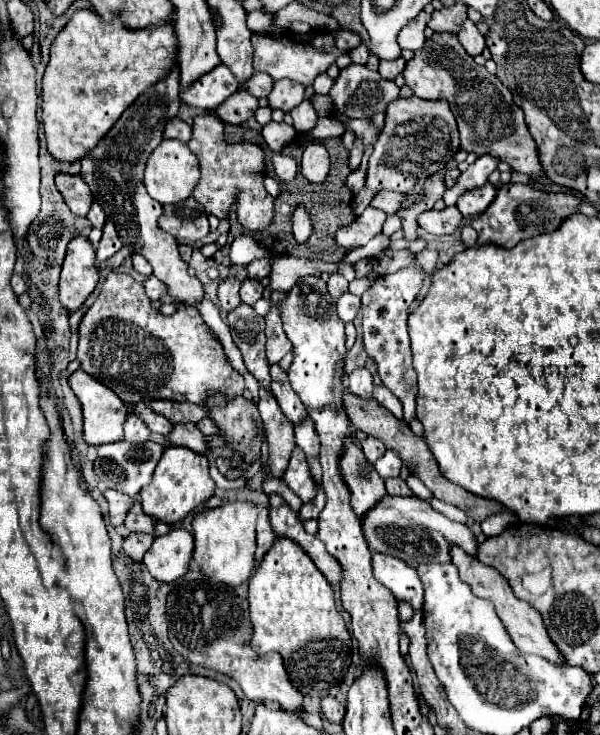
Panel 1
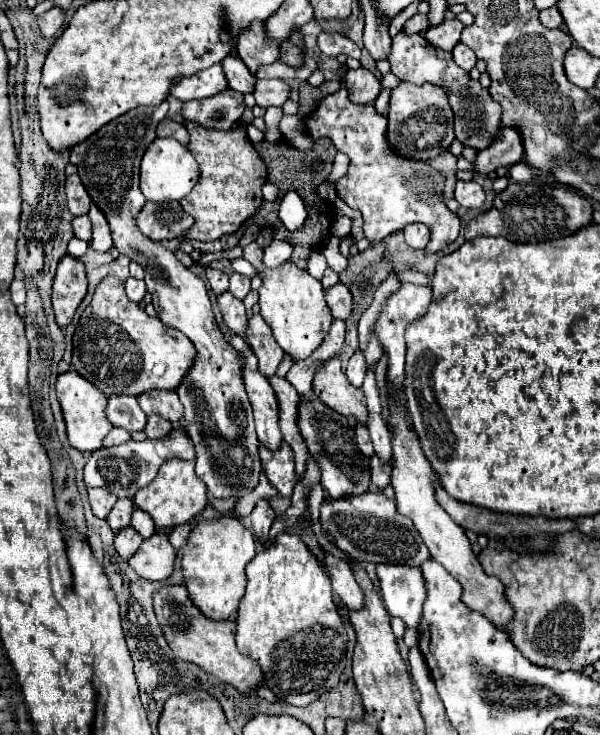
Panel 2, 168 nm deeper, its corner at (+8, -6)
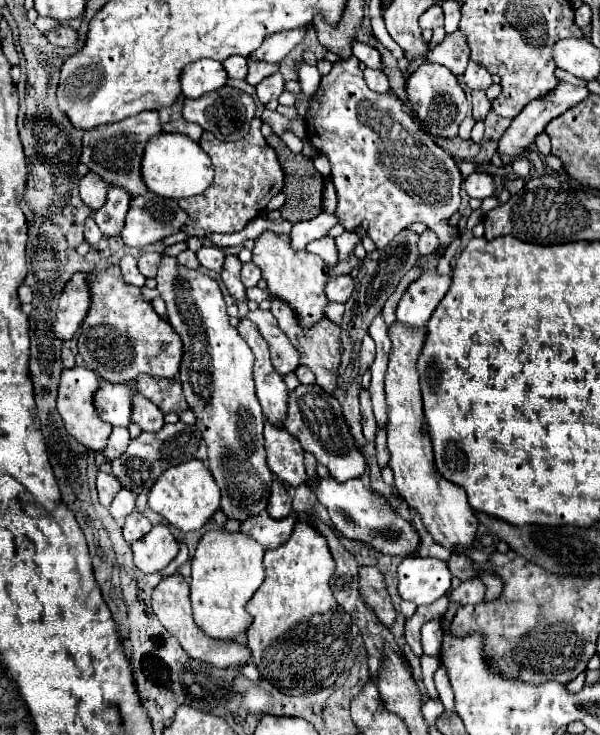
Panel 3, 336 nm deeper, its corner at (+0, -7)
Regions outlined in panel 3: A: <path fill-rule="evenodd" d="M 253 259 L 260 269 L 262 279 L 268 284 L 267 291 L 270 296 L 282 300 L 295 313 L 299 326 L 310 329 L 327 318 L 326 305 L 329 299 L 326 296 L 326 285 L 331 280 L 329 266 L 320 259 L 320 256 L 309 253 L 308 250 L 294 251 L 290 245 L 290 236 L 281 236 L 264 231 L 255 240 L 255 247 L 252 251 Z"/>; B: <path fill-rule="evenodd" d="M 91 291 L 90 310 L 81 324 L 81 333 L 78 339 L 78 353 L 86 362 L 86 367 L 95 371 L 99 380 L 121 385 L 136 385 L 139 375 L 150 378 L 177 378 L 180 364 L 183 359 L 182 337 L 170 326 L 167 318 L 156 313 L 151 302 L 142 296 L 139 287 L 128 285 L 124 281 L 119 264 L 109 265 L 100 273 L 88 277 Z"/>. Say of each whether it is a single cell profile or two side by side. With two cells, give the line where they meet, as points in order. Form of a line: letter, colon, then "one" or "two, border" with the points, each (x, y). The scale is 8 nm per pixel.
A: one
B: one

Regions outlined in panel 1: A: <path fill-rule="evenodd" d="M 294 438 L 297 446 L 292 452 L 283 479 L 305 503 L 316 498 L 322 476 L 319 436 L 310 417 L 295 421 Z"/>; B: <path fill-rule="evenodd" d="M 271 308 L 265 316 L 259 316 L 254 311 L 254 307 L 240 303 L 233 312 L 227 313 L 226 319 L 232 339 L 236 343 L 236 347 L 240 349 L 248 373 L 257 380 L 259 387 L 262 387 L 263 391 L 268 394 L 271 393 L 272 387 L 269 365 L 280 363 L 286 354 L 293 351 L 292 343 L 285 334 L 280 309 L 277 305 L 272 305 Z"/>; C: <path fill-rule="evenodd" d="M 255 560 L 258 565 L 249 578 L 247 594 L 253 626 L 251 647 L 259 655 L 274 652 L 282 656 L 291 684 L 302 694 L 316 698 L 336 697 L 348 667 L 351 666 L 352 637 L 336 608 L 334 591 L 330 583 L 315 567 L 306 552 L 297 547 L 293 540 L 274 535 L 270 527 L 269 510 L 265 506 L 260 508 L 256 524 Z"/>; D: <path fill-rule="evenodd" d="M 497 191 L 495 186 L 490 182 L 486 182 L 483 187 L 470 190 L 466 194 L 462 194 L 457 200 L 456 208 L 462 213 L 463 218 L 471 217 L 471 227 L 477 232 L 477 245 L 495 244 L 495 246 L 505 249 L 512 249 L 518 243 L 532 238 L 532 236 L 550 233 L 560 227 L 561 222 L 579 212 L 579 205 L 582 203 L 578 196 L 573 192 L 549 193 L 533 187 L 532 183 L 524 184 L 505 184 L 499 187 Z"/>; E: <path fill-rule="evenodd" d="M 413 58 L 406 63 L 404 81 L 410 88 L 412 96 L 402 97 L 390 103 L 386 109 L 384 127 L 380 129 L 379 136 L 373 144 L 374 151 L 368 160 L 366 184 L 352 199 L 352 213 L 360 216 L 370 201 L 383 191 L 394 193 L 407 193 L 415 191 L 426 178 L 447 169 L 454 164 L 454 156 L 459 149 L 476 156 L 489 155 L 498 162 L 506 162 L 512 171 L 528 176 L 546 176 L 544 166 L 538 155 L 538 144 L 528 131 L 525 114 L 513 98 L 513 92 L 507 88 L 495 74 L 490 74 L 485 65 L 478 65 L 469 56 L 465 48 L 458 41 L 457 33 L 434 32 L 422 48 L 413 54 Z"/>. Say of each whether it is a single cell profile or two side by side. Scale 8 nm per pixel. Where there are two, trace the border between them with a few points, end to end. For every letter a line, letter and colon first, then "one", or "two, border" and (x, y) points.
A: two, border (297, 444), (305, 456), (312, 475), (319, 482)
B: two, border (265, 316), (265, 354), (269, 364)
C: two, border (277, 537), (261, 557), (258, 564)
D: two, border (497, 191), (489, 205), (480, 214), (472, 218)
E: two, border (413, 95), (424, 99), (443, 99), (445, 101), (453, 113), (456, 122), (460, 148)

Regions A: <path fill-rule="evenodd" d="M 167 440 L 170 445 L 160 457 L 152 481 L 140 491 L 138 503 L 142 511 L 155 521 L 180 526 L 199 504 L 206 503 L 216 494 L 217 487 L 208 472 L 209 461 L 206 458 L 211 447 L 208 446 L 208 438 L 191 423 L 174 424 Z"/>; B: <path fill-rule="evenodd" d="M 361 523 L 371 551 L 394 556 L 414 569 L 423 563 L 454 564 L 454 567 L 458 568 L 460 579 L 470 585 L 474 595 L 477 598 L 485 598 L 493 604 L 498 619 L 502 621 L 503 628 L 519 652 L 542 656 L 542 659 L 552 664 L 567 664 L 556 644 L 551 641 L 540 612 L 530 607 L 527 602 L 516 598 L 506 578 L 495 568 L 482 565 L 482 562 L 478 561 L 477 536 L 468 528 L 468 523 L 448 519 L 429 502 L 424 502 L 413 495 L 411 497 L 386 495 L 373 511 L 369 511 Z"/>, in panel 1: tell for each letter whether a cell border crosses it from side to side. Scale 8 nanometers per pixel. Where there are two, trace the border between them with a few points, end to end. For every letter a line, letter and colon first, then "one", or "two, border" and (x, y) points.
A: two, border (170, 445), (174, 443), (187, 447), (205, 457)
B: two, border (476, 558), (468, 555), (461, 548), (454, 546), (450, 551), (451, 562)

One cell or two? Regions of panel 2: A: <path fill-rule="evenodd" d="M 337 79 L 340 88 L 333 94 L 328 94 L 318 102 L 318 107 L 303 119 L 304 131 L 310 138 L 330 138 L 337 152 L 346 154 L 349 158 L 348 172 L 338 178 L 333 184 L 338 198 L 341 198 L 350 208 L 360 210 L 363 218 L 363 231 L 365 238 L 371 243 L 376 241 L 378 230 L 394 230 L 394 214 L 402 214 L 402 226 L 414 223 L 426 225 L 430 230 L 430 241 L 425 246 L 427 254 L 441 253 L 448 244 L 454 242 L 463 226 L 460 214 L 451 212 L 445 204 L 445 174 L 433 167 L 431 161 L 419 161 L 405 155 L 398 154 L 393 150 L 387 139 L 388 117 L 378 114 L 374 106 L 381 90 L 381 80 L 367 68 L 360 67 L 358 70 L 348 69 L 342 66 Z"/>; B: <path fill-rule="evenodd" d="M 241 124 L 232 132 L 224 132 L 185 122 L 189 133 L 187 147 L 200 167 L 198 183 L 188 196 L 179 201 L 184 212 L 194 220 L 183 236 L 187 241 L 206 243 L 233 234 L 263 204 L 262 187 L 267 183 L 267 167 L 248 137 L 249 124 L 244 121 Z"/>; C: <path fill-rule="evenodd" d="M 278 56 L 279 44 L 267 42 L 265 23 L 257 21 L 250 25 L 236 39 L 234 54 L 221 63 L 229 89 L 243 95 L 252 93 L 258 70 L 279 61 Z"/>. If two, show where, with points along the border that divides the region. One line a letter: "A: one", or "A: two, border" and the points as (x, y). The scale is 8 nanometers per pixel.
A: two, border (349, 69), (344, 76), (348, 95), (355, 102), (372, 103)
B: one
C: two, border (234, 54), (237, 55), (254, 76)

